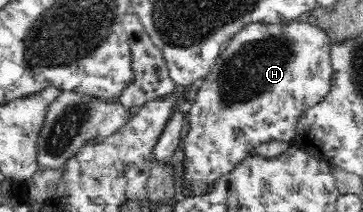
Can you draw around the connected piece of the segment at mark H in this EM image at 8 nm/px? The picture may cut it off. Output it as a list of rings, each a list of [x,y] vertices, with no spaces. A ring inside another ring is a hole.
[[[291,20],[281,24],[249,24],[240,29],[229,41],[227,49],[215,60],[212,65],[209,75],[203,78],[201,88],[196,93],[196,98],[189,112],[189,131],[184,139],[184,153],[185,153],[185,169],[187,169],[188,181],[192,181],[196,188],[195,194],[207,192],[209,187],[213,185],[217,177],[228,174],[240,161],[251,154],[253,144],[258,144],[270,139],[281,139],[289,143],[290,139],[294,136],[295,124],[297,117],[304,112],[305,109],[312,105],[318,104],[323,101],[323,98],[329,93],[331,85],[332,69],[330,64],[330,45],[331,39],[327,29],[324,26],[315,25],[305,21]]]

